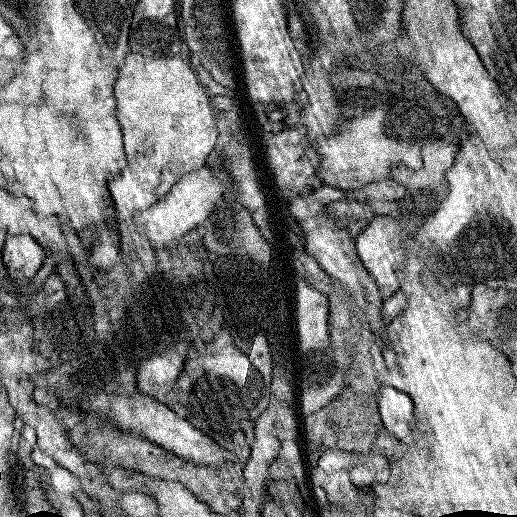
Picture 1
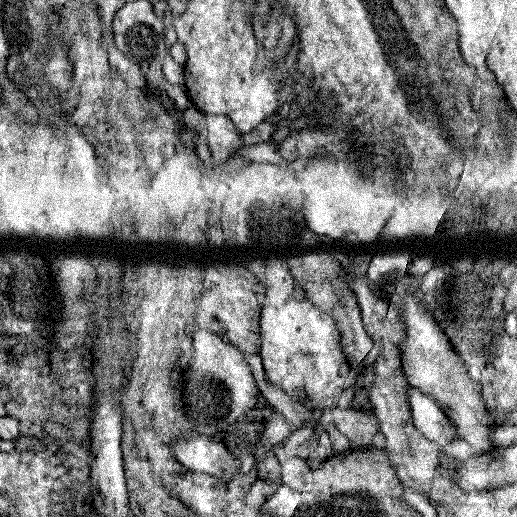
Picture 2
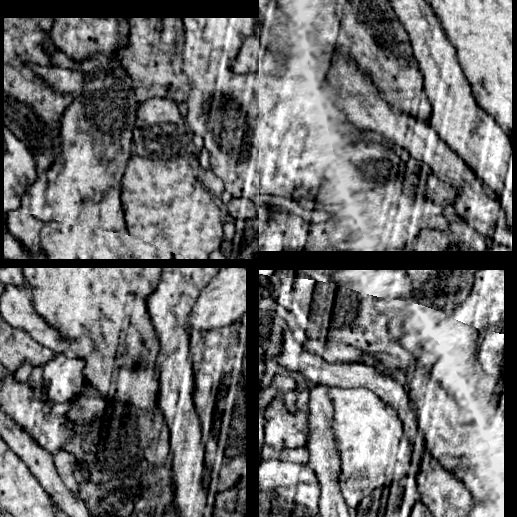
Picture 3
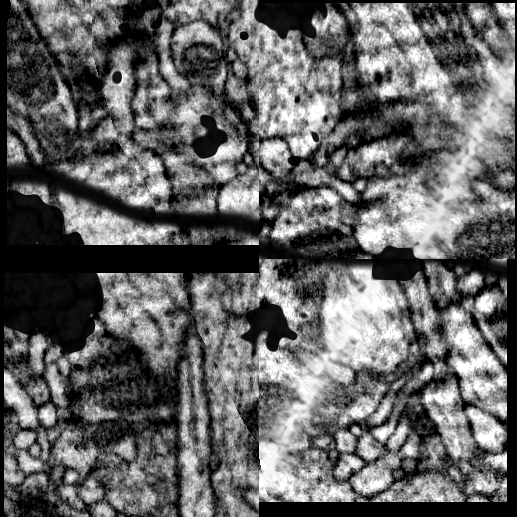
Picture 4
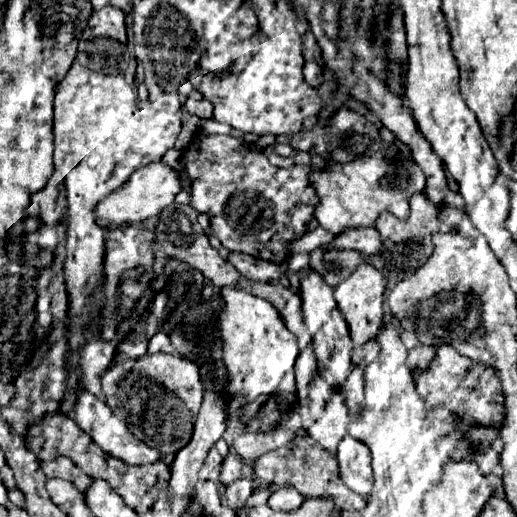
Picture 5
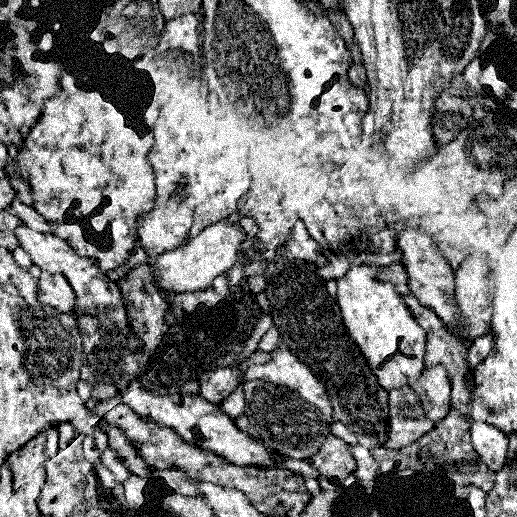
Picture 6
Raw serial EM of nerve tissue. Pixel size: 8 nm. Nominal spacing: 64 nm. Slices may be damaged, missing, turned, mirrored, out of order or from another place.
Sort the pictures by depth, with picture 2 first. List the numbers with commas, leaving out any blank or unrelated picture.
2, 4, 3, 5, 1, 6

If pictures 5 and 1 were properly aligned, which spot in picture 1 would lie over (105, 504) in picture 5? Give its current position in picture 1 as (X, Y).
(191, 512)

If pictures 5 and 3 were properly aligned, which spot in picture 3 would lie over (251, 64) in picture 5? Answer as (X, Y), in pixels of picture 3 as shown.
(271, 127)

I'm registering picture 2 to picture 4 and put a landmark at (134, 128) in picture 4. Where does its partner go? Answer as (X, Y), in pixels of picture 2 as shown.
(68, 107)

